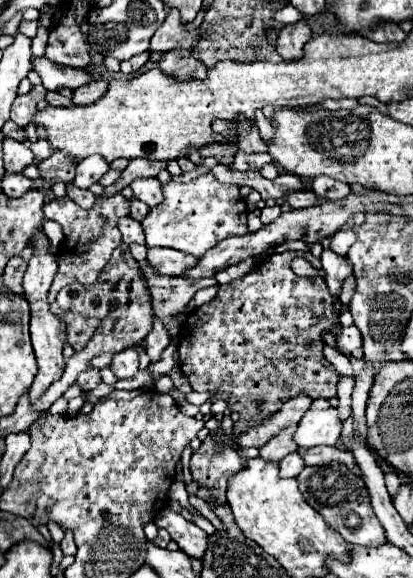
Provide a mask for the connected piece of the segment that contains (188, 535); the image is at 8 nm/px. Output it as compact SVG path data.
M171 509L159 511L159 515L155 517L155 525L167 529L171 539L179 545L179 549L185 555L199 559L199 561L203 559L203 553L207 551L207 533L203 529L185 521L183 515L179 515Z

